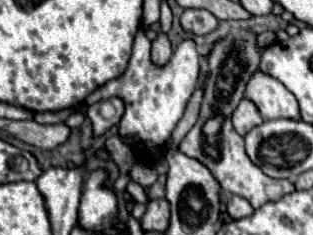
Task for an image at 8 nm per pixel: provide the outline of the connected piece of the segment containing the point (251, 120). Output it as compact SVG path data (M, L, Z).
M243 98L243 100L239 102L239 106L235 108L235 112L233 112L233 116L231 116L231 122L233 122L235 132L239 132L241 136L245 136L251 128L259 126L259 124L263 122L263 118L261 118L257 106L255 106L251 100Z

